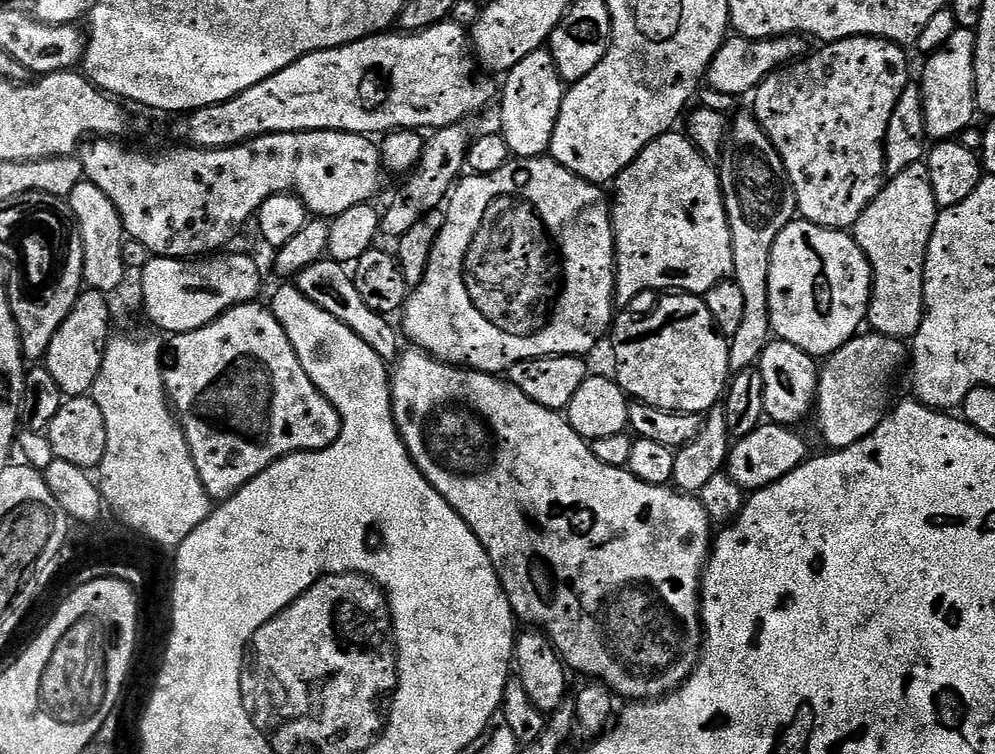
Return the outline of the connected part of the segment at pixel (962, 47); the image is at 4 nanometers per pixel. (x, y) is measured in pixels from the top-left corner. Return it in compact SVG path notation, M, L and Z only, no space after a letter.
M957 26L954 34L937 52L931 53L924 64L924 77L918 81L920 97L924 103L924 125L928 140L950 140L960 132L973 127L976 107L976 34L971 28Z

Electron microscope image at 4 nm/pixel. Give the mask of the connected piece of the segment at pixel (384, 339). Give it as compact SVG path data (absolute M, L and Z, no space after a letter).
M331 258L322 259L314 266L302 270L300 275L295 277L294 283L302 294L306 294L306 298L310 298L310 302L314 302L314 306L322 306L326 314L334 314L338 322L350 326L350 330L354 330L354 334L358 334L358 338L362 338L362 342L366 342L366 346L370 346L374 354L378 354L386 362L397 359L401 351L401 337L398 335L397 325L395 328L389 317L380 316L374 310L370 310L366 302L362 302L361 296L358 295L358 286L352 281L352 272L345 265L337 264Z

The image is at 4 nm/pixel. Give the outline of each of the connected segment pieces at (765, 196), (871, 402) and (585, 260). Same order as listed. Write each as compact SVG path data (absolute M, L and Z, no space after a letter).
M747 115L731 121L728 139L718 161L720 188L724 192L724 205L730 222L732 249L734 250L732 276L742 290L743 299L742 323L738 326L738 334L734 334L728 340L728 366L733 373L753 367L759 361L765 346L770 343L773 330L770 322L770 290L768 289L768 283L770 282L772 247L778 238L778 234L782 234L784 227L791 224L798 216L796 195L792 189L792 184L788 180L778 150L762 130L762 126L757 122L755 115Z
M857 334L846 341L819 369L814 420L816 416L816 428L832 450L854 446L880 425L890 408L888 387L892 375L906 364L906 348L901 341L879 334L864 335Z
M551 155L535 156L529 160L519 158L509 159L508 163L502 165L498 170L494 170L494 174L468 174L463 177L453 187L450 195L446 200L446 211L444 212L444 225L442 226L442 234L438 234L438 242L434 242L434 250L430 254L430 262L426 266L426 274L422 278L422 282L416 288L411 289L408 300L402 309L402 317L404 316L404 328L402 324L402 332L406 337L407 343L415 346L422 352L427 352L429 356L435 360L440 360L444 364L454 364L458 368L471 368L474 372L487 372L489 374L500 374L505 370L513 368L518 362L529 360L530 358L542 358L543 356L579 356L587 357L587 352L592 352L596 348L596 343L600 339L609 335L610 329L614 323L614 301L616 299L616 243L614 242L614 230L612 229L612 210L610 207L609 197L604 196L605 189L598 184L592 184L588 180L582 179L578 174L574 174L570 170L566 170L566 166L562 166L558 161L552 159Z

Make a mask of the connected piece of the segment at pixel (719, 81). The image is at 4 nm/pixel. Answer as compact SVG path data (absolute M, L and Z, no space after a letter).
M799 34L774 36L770 40L747 40L744 36L729 35L710 62L706 77L707 87L709 84L714 91L721 92L724 96L746 95L747 97L755 93L761 82L777 68L801 59L809 51L808 44L809 41Z

